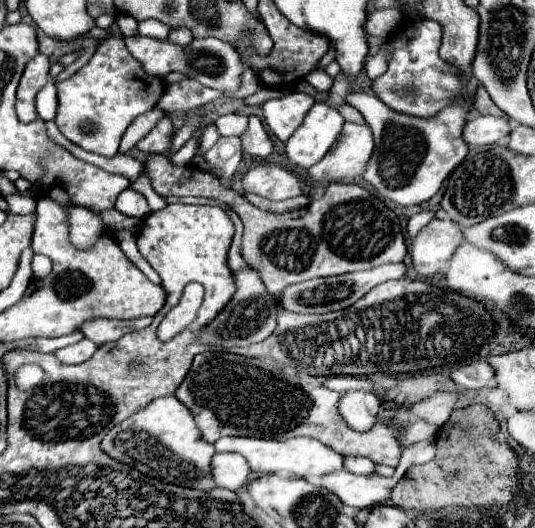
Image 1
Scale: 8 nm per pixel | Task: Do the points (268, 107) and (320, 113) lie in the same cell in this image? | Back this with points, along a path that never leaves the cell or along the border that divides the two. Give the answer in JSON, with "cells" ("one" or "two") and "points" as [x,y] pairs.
{"cells":"two","points":[[284,143],[287,143],[287,140],[299,129],[307,112],[311,110],[316,102]]}

